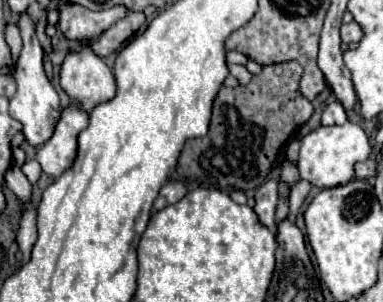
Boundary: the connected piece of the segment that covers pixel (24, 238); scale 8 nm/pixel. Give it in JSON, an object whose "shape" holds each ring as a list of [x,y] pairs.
{"shape":[[[27,204],[23,220],[21,220],[21,228],[17,232],[17,244],[19,250],[23,252],[23,260],[21,264],[25,264],[25,260],[29,260],[29,252],[33,248],[33,240],[37,240],[37,228],[35,228],[35,208],[31,204]]]}

